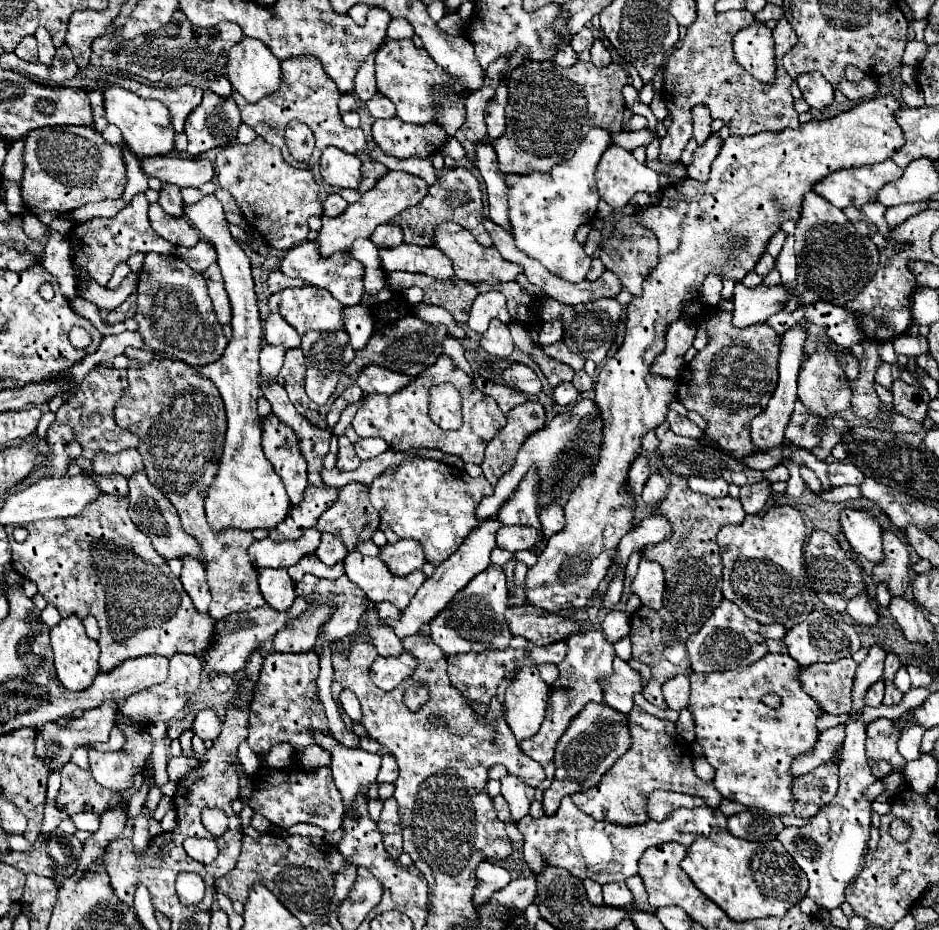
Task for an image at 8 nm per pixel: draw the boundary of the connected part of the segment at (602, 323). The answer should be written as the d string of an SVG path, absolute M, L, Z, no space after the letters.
M542 299L540 307L540 321L550 321L550 319L558 319L564 325L564 337L562 341L566 343L566 347L572 353L578 353L584 359L592 359L596 365L600 365L616 337L616 329L620 323L620 313L622 313L622 305L616 299L598 299L586 305L562 305L556 299Z

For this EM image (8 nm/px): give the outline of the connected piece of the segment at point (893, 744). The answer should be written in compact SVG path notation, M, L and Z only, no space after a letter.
M876 719L866 727L866 753L872 761L888 761L894 771L904 771L906 759L898 751L900 731L892 719Z

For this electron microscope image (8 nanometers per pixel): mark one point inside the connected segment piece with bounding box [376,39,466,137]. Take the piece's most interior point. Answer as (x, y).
(404, 73)

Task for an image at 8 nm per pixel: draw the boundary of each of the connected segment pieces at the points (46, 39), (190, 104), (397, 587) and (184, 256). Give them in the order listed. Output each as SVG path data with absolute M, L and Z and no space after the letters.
M38 29L34 33L34 37L38 39L38 61L40 63L50 63L52 57L54 57L54 51L56 51L56 47L52 45L50 33L46 29Z
M110 77L106 85L120 85L126 87L128 91L140 95L140 97L148 97L148 99L158 99L162 101L168 111L170 111L170 123L174 133L184 133L184 121L186 117L200 105L202 101L202 89L200 87L192 87L192 85L182 85L182 87L152 87L152 85L144 85L138 83L134 79L128 77Z
M358 551L348 553L348 557L342 563L344 563L348 579L356 583L374 603L390 601L400 611L408 607L418 587L426 581L422 571L414 571L412 575L400 577L400 575L394 575L384 565L382 559L366 557Z
M200 241L194 247L178 247L176 255L198 273L204 273L212 263L216 263L216 251L206 241Z

